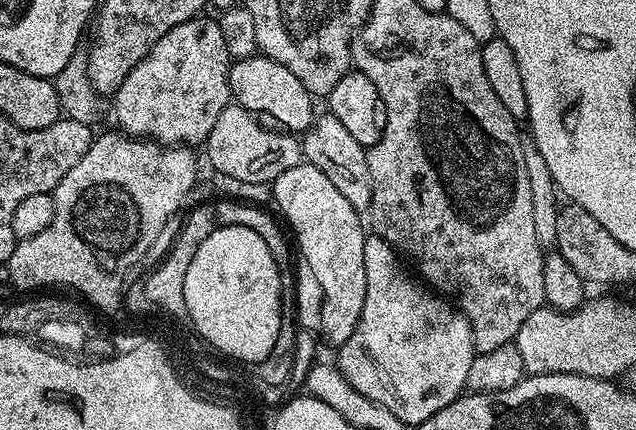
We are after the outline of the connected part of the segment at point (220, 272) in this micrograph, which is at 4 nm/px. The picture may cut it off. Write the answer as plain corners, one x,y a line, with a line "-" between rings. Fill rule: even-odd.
221,225
215,227
212,233
208,233
204,241
200,241
200,249
196,249
196,257
192,257
188,273
184,273
187,303
203,334
226,351
247,359
258,359
258,356
266,355
274,342
275,331
279,329
281,323
284,286
282,279
284,279
283,272
278,270
271,250
259,233
244,227

